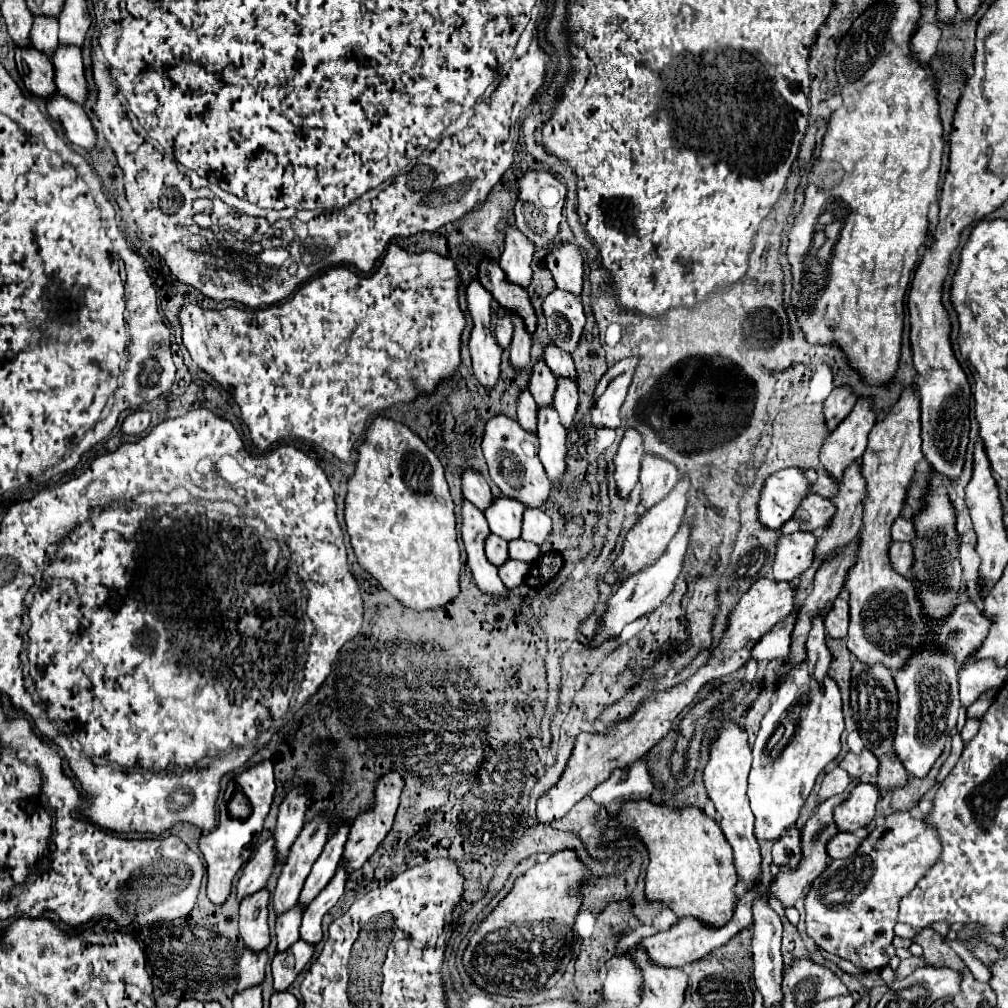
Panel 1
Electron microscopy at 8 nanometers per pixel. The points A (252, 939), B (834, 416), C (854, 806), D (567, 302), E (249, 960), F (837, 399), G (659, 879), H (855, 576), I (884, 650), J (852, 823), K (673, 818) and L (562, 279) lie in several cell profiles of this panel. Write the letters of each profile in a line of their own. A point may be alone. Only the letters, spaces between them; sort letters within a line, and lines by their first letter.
A
B F
C J
D
E
G K
H I
L

